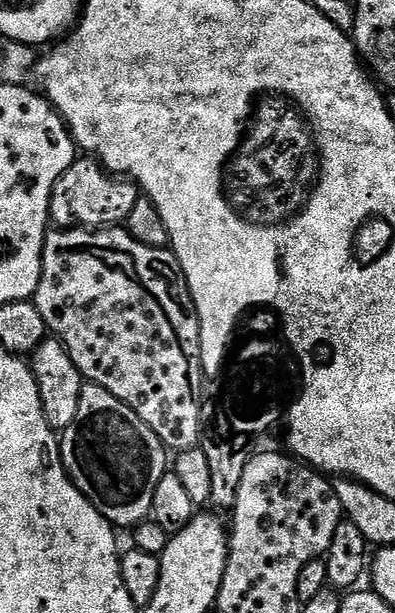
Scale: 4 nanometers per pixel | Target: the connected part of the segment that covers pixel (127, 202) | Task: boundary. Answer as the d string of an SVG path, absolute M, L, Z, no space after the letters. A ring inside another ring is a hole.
M79 156L53 188L50 221L59 228L119 228L126 223L133 204L137 204L140 197L141 191L134 182L104 170L94 157Z

